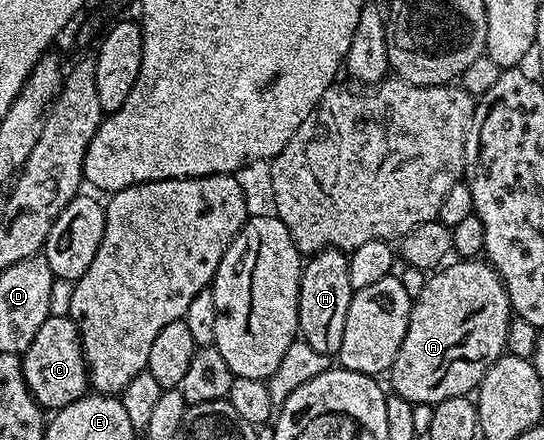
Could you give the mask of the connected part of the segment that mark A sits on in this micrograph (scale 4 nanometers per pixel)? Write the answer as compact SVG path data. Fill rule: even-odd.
M463 258L454 262L435 270L427 278L423 291L411 306L408 333L388 372L390 383L394 386L391 387L393 394L413 404L433 405L448 397L469 396L481 383L484 373L488 373L490 366L506 351L512 312L505 283L493 267L481 258Z

